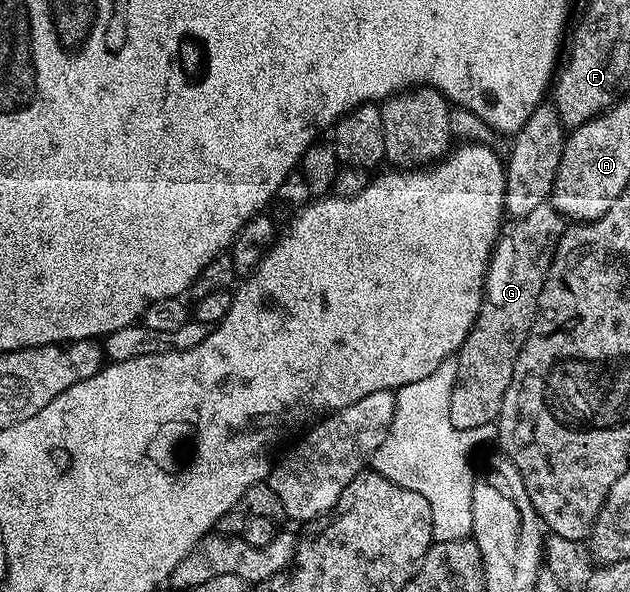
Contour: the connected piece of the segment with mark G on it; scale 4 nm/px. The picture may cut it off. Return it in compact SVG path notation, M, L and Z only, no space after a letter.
M548 202L539 205L539 209L531 209L527 217L510 218L502 226L497 244L493 246L493 256L489 258L489 272L485 274L485 298L481 301L481 312L455 356L457 380L449 402L451 425L466 431L479 429L496 420L503 405L503 393L507 393L507 385L511 385L511 373L515 373L515 361L523 349L533 319L537 316L543 281L547 277L557 242L561 240L566 226L566 220Z

